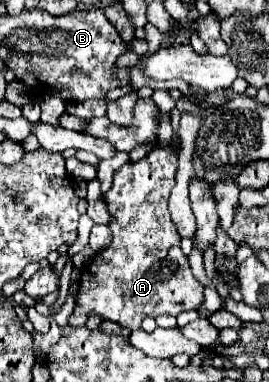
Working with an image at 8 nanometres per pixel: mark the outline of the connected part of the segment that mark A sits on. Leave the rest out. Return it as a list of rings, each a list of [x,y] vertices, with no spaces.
[[[153,148],[143,160],[139,162],[127,162],[119,170],[115,170],[113,186],[105,196],[107,208],[113,216],[113,222],[109,224],[113,242],[109,248],[101,250],[93,266],[87,268],[81,282],[79,282],[79,294],[77,294],[77,306],[73,314],[69,316],[69,326],[85,326],[87,318],[91,314],[99,314],[101,318],[115,320],[123,324],[129,330],[139,330],[145,316],[157,318],[161,314],[177,316],[187,310],[197,310],[203,302],[203,286],[195,280],[189,268],[187,256],[183,256],[179,246],[179,232],[171,220],[167,202],[171,188],[175,186],[175,174],[177,174],[177,152],[175,148]]]

